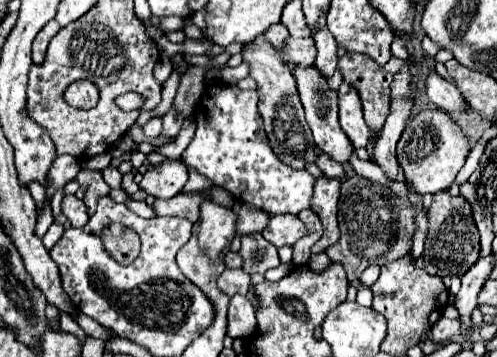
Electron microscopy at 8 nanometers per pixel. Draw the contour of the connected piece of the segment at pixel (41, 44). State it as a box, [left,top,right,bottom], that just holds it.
[32,20,61,64]

